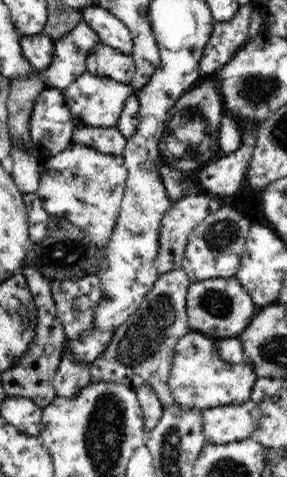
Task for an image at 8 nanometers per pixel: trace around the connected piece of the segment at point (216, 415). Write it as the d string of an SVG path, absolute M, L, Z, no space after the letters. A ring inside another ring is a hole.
M252 400L208 408L202 413L202 430L207 442L230 444L251 438L263 414Z

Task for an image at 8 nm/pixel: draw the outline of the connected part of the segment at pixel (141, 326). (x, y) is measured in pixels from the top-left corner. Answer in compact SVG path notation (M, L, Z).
M181 268L160 275L139 308L114 330L114 336L92 364L90 383L114 383L131 389L148 385L158 395L162 407L168 408L175 400L168 387L175 346L180 337L191 331L187 314L187 292L191 279Z

